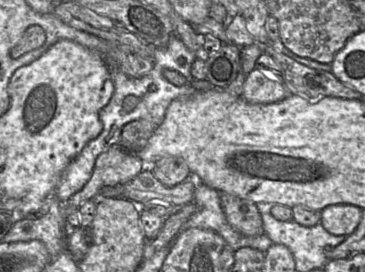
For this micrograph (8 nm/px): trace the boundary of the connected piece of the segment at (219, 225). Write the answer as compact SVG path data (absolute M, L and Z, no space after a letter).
M201 183L195 185L194 200L196 211L181 226L180 232L190 228L212 230L220 235L235 252L243 247L251 247L265 253L273 244L265 235L244 236L234 230L226 220L218 191Z

